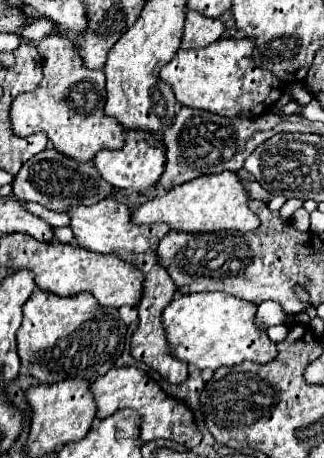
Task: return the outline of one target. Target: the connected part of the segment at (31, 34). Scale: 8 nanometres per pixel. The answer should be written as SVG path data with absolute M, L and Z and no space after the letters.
M32 19L28 25L24 25L22 39L26 39L26 41L38 41L38 39L50 35L52 29L54 29L54 33L58 33L58 27L52 25L52 21L48 21L48 19Z

